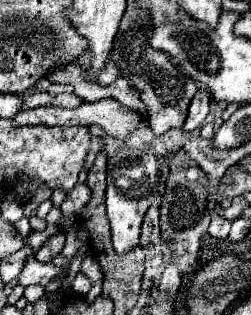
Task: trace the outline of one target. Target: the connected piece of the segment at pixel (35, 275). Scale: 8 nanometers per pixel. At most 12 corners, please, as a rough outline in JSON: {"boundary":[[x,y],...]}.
{"boundary":[[26,261],[18,281],[22,287],[42,285],[66,277],[62,267]]}

